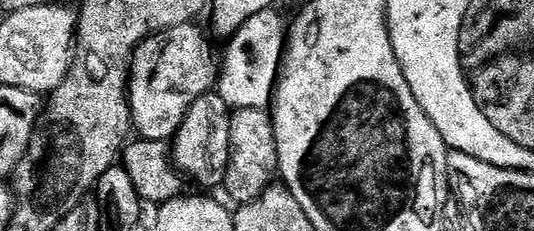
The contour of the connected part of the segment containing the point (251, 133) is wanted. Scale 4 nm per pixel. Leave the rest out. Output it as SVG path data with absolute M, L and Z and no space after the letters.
M262 109L233 111L230 122L230 162L222 185L223 191L228 191L227 199L236 206L254 202L267 188L272 187L279 166L271 115Z

